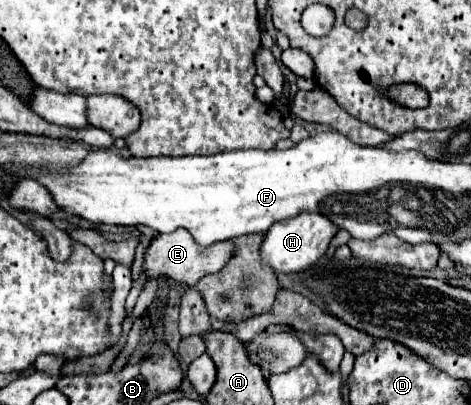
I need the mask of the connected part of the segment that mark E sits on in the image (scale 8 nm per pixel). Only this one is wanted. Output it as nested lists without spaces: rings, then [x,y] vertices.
[[[184,228],[174,230],[172,234],[160,234],[158,238],[154,238],[144,254],[144,270],[146,276],[170,276],[176,282],[182,282],[186,286],[194,286],[200,278],[208,276],[208,274],[216,274],[220,272],[232,258],[236,250],[234,242],[216,242],[210,246],[200,246]]]

